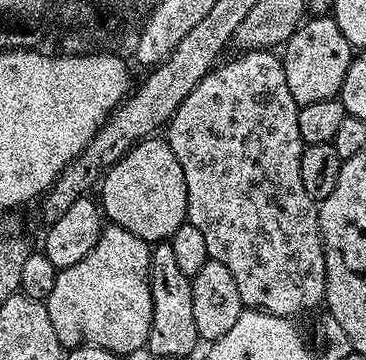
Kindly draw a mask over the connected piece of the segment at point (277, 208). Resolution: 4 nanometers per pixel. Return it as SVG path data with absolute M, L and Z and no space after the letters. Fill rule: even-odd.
M249 49L238 55L240 57L235 57L232 61L225 62L224 60L216 64L193 87L193 91L186 95L165 126L165 139L173 155L177 155L177 163L181 163L181 175L185 175L187 221L193 227L197 227L197 231L201 231L201 236L205 238L205 251L208 258L222 263L233 274L233 279L237 282L237 292L241 295L246 308L262 309L264 313L291 319L296 316L294 313L303 313L306 309L317 308L318 305L320 308L327 296L325 251L323 250L323 236L319 230L319 205L305 192L305 186L301 184L301 155L304 143L301 139L301 130L297 128L300 106L293 99L293 91L289 91L289 83L285 83L285 67L282 60L274 52L266 49Z

